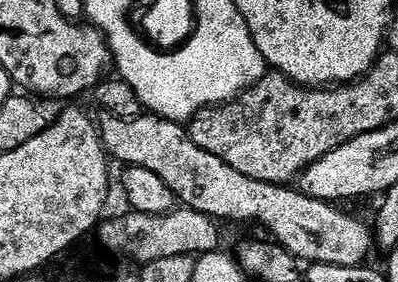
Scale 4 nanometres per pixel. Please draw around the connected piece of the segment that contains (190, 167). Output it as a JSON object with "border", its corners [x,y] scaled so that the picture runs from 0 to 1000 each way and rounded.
{"border":[[[364,397],[347,418],[307,426],[296,411],[261,404],[249,422],[251,493],[271,539],[274,564],[302,571],[312,589],[344,589],[387,610],[417,667],[442,699],[445,720],[475,745],[495,745],[518,766],[570,787],[646,787],[676,816],[681,840],[716,872],[724,890],[764,936],[849,936],[852,943],[910,943],[927,926],[925,897],[940,887],[940,816],[932,798],[902,787],[884,759],[862,759],[852,727],[812,716],[796,702],[769,695],[749,667],[724,652],[628,638],[628,624],[608,624],[608,610],[578,596],[548,553],[528,553],[475,482],[455,436],[430,433],[415,418],[394,418],[379,397]]]}

